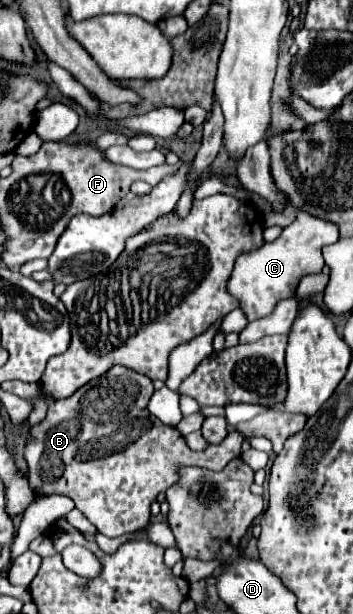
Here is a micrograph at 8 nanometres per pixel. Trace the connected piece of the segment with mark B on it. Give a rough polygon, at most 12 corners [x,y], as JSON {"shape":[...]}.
{"shape":[[115,365],[29,427],[35,495],[105,537],[149,523],[179,465],[219,471],[243,435],[189,449]]}

